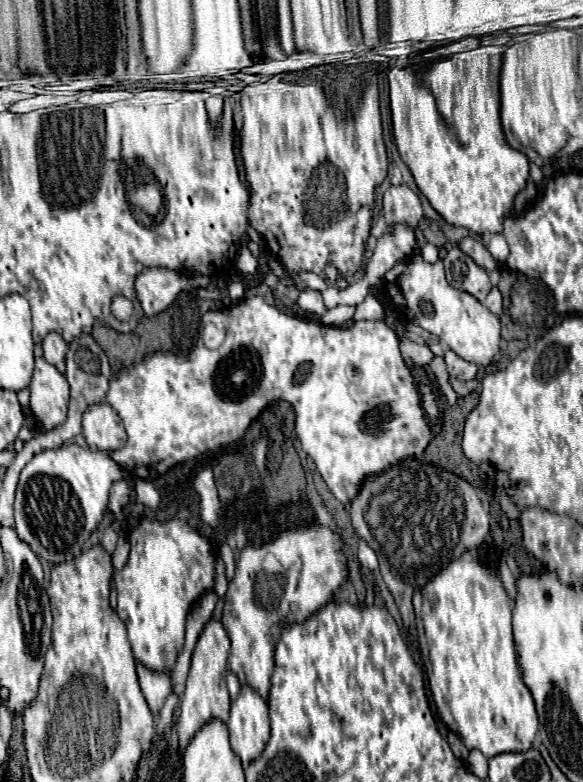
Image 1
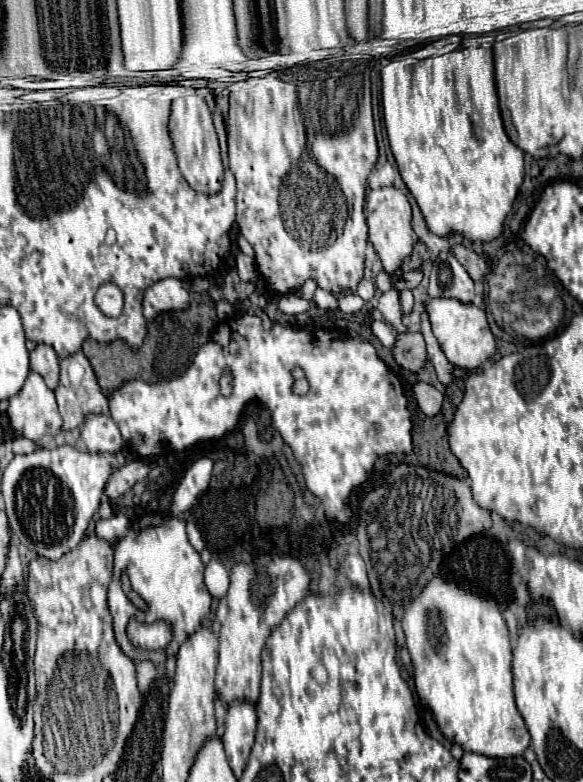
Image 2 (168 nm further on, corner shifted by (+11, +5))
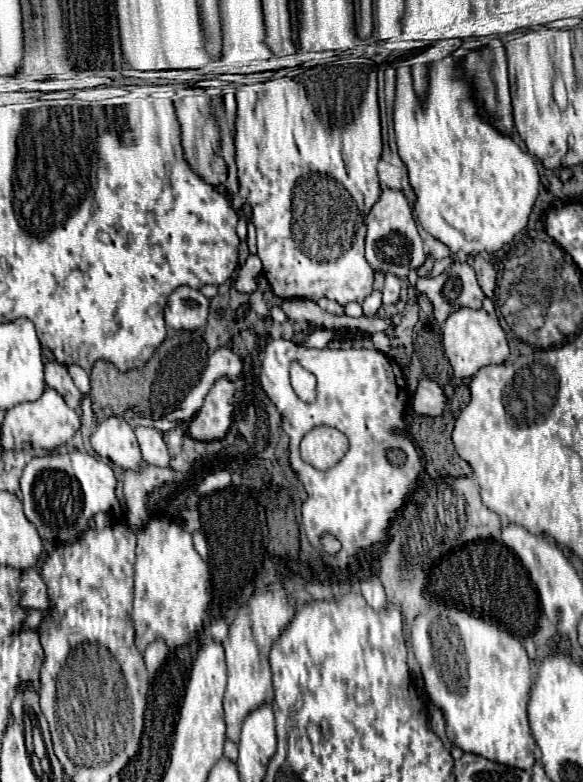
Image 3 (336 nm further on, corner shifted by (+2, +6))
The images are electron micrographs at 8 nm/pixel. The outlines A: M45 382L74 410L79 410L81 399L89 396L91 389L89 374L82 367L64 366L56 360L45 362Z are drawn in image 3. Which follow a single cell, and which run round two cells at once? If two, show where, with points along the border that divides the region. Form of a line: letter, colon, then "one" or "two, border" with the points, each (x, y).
A: two, border (67, 366), (66, 370), (73, 384), (83, 395)

